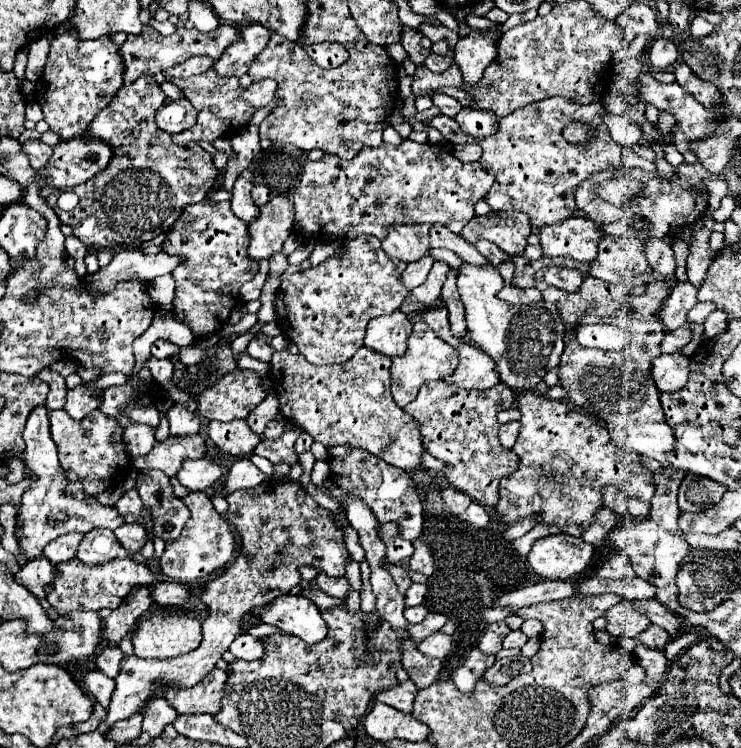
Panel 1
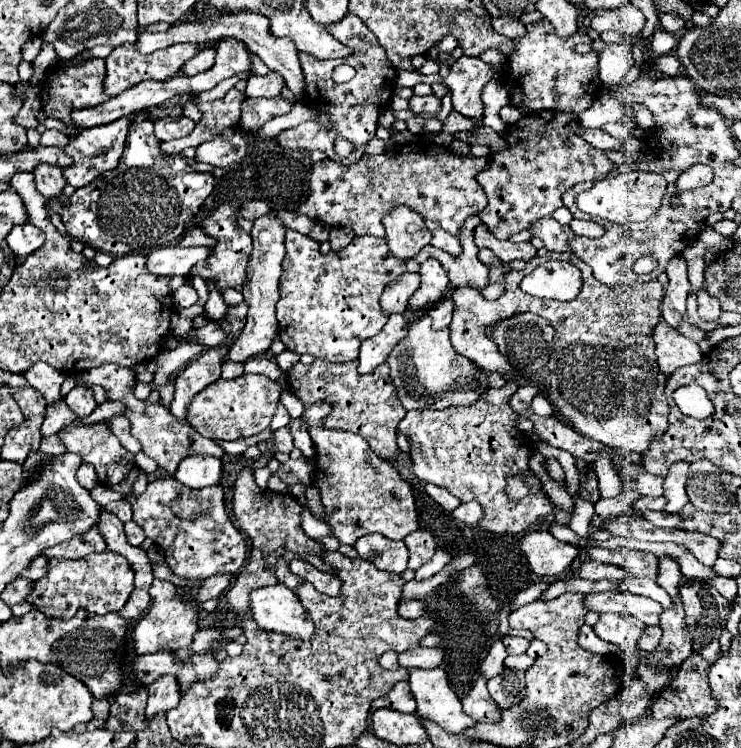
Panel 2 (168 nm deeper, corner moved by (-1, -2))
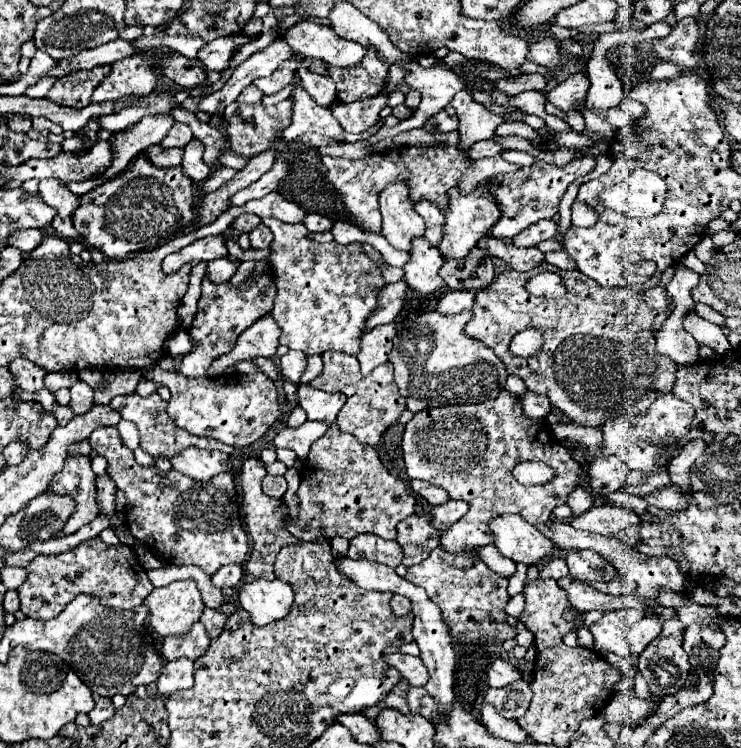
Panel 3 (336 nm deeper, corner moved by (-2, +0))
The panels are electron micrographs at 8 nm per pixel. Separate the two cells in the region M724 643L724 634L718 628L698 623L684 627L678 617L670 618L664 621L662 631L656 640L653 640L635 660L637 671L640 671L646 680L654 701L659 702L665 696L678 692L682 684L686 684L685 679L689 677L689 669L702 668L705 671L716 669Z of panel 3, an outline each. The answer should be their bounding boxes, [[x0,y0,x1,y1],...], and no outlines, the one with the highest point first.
[[635,617,691,702],[682,623,725,671]]

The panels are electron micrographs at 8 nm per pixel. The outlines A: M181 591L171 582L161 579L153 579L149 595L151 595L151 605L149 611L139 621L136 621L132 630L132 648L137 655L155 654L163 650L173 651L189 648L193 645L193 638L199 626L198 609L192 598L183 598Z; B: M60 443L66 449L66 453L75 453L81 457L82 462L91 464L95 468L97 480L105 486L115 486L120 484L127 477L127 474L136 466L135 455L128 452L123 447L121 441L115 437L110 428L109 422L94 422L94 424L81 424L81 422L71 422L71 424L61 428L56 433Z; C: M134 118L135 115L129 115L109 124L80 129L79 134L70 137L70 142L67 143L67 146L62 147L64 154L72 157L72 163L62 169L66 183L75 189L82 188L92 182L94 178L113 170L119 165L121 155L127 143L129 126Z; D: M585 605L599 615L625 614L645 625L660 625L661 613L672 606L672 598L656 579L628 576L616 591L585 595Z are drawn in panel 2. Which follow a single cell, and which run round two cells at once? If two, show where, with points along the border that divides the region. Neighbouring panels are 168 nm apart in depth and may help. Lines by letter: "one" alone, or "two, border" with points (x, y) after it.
A: one
B: one
C: one
D: two, border (616, 591), (622, 590), (651, 597), (663, 609)

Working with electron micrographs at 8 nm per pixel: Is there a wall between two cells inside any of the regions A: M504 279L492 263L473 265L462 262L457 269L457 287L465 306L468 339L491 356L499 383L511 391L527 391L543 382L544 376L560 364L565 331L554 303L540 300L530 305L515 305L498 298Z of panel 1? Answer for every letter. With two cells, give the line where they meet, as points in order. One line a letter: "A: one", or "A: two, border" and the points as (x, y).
A: one

